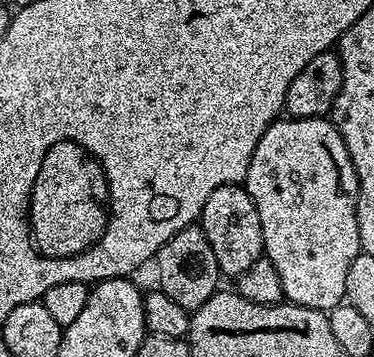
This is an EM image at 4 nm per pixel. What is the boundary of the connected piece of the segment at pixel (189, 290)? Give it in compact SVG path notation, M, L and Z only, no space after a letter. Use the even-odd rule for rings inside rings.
M192 225L173 233L169 241L161 245L155 254L153 267L159 270L158 290L164 291L181 309L188 313L196 311L209 297L220 290L221 272L217 265L217 257L213 257L213 248L209 245L209 237L205 237L202 226Z

